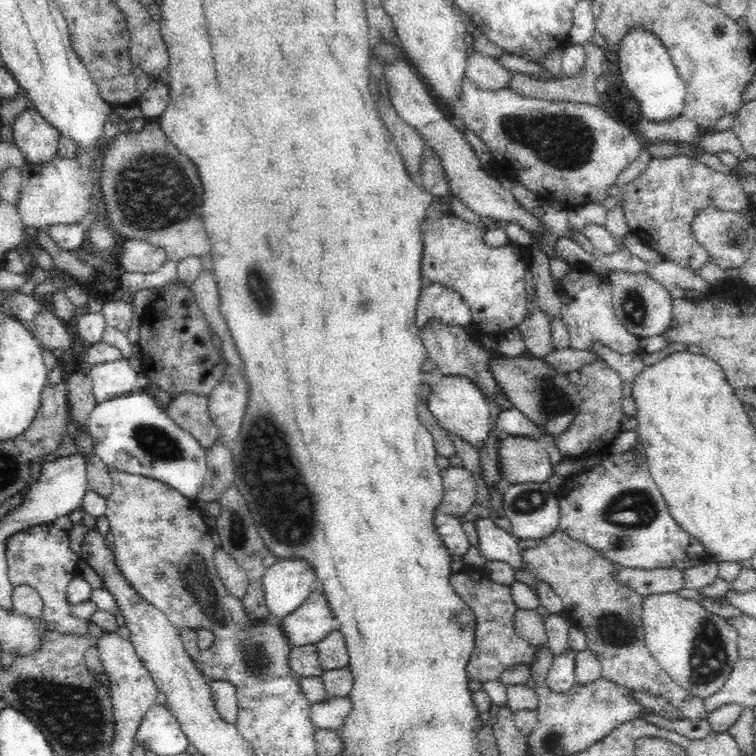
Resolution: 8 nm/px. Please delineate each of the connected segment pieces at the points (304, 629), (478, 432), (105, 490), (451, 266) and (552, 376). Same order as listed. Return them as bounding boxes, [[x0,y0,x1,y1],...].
[[282,586,338,648],[428,376,494,452],[76,432,114,498],[422,218,528,336],[490,356,582,438]]

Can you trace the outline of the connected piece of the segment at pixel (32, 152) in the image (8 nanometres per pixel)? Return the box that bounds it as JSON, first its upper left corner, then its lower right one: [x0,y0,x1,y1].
[12,108,62,164]

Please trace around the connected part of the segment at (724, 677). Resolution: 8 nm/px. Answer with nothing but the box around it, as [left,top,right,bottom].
[644,592,738,700]

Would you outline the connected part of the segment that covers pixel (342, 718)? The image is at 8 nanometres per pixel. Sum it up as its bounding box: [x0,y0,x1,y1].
[312,698,354,732]

